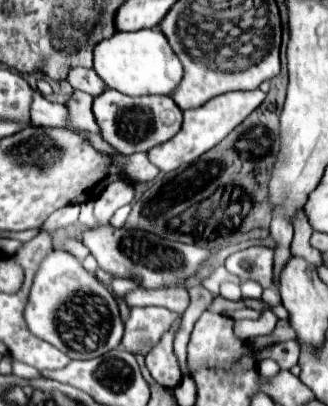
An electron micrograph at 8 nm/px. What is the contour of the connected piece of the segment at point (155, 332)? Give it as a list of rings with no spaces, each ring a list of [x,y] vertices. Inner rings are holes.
[[[132,307],[130,311],[130,319],[126,321],[126,331],[124,331],[124,339],[122,345],[126,347],[126,351],[130,353],[142,353],[146,355],[162,337],[162,333],[166,329],[170,329],[172,321],[174,321],[176,313],[172,313],[166,307]]]

